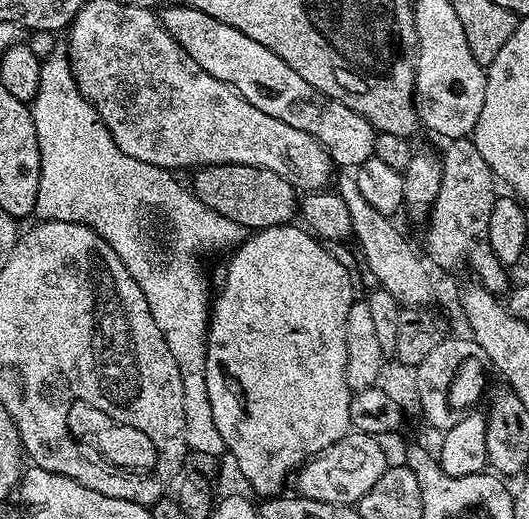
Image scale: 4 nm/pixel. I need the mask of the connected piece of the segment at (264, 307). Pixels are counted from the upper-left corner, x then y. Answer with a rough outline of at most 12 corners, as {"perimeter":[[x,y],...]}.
{"perimeter":[[297,224],[206,327],[226,453],[269,499],[351,432],[350,273]]}

